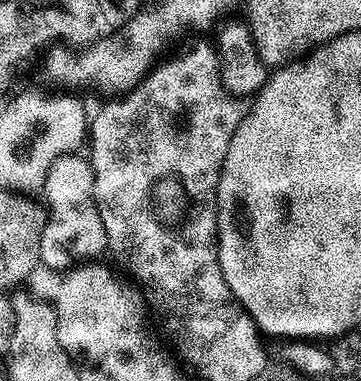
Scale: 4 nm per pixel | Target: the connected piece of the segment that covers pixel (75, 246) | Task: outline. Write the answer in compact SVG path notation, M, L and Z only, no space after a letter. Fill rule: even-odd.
M76 151L64 152L56 157L46 175L46 183L42 190L42 201L46 206L46 220L42 231L42 243L40 244L40 260L43 268L60 269L66 271L79 259L86 259L90 253L96 253L107 246L108 236L102 223L102 215L96 206L94 199L94 175L92 163L87 156L79 157Z

